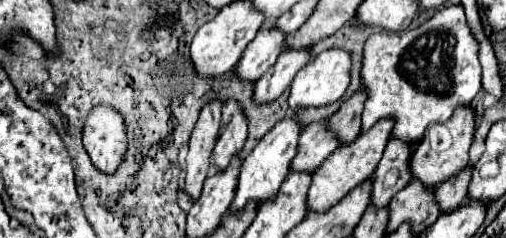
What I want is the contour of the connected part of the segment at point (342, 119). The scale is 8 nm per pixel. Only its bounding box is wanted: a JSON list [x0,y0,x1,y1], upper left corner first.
[330,90,366,144]

